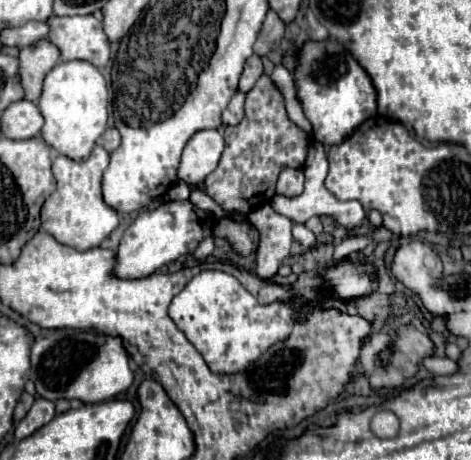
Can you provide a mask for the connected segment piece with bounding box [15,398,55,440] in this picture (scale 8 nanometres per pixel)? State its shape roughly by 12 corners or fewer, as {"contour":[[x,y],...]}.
{"contour":[[37,398],[15,428],[17,440],[31,436],[55,416],[51,400]]}

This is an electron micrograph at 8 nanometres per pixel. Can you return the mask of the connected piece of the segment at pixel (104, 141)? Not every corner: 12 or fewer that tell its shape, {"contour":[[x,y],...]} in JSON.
{"contour":[[115,128],[105,130],[97,144],[107,152],[119,146],[119,132]]}

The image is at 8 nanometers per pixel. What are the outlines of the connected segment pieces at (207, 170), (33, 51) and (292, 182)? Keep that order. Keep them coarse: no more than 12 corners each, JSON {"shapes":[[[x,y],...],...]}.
{"shapes":[[[197,132],[177,172],[191,188],[217,168],[223,136]],[[49,40],[19,52],[25,98],[37,102],[45,74],[59,62]],[[285,168],[279,174],[277,194],[299,196],[303,172]]]}

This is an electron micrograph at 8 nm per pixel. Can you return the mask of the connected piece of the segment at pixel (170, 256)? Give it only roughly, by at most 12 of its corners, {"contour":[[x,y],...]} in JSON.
{"contour":[[189,200],[145,210],[125,230],[113,274],[151,276],[213,234]]}

